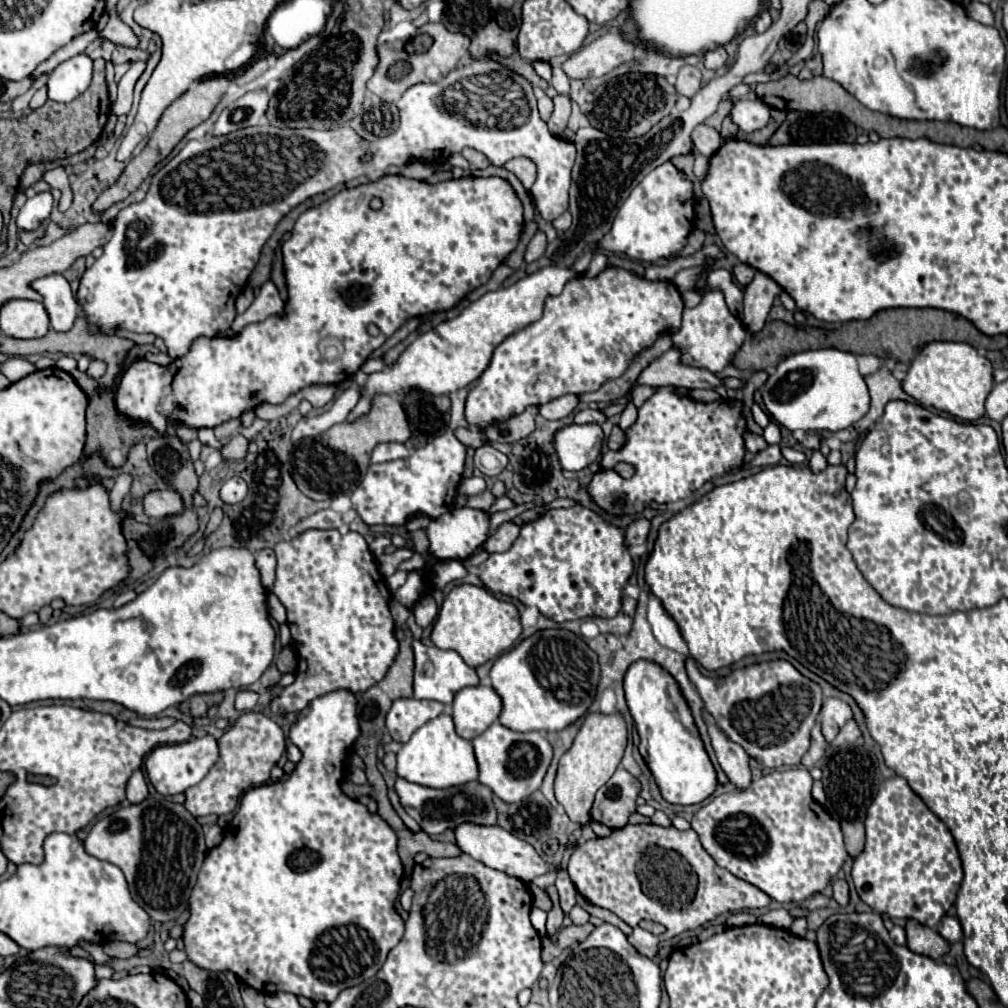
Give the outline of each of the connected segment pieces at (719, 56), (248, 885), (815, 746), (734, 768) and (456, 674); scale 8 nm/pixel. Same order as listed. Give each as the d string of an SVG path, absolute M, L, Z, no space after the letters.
M716 47L716 49L704 53L706 69L720 69L720 67L726 65L726 61L728 61L728 53L726 53L724 47Z
M334 691L330 695L314 699L306 709L298 713L296 723L290 729L290 741L302 751L302 761L296 765L296 771L290 777L284 777L276 783L252 787L242 795L238 813L234 815L230 829L224 833L222 843L208 851L200 867L198 881L190 895L190 903L188 903L190 917L184 923L182 939L184 939L188 959L198 969L232 971L238 979L242 979L246 985L254 987L260 993L288 991L294 995L304 995L312 1001L326 1001L326 1003L332 1003L338 997L338 993L344 991L346 987L354 987L378 973L378 969L386 961L388 951L398 943L404 931L404 921L394 909L394 899L398 895L400 877L404 869L396 853L396 833L386 825L386 821L382 821L378 815L370 815L362 803L346 797L340 789L340 781L346 775L346 753L356 741L358 733L360 733L360 727L356 719L356 695L350 695L350 691Z
M816 721L816 725L814 725L814 729L812 729L812 747L810 747L810 751L802 757L802 765L804 765L806 769L810 769L810 767L826 753L826 747L828 747L828 741L826 741L824 735L822 735L820 721Z
M708 723L708 731L710 731L710 737L712 737L712 745L714 745L718 763L722 767L722 771L728 775L730 783L738 791L748 789L750 783L752 783L752 775L750 775L746 751L738 743L732 743L716 725Z
M420 640L412 642L414 652L414 676L413 697L414 699L432 699L440 701L444 705L450 705L454 695L464 687L476 687L478 675L476 671L464 663L464 659L456 651L444 651L438 647L426 647Z

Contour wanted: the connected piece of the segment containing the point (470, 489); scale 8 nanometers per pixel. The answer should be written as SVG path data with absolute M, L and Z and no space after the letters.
M482 477L463 478L458 491L464 497L472 497L483 493L486 490L486 483Z

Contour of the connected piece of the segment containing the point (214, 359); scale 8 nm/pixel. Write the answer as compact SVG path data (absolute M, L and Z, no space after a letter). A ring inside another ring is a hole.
M384 175L374 183L344 189L318 207L304 211L296 219L290 239L282 245L288 285L284 313L248 325L232 337L198 337L188 353L170 365L158 365L146 359L134 361L120 375L114 407L128 421L146 423L162 435L172 421L194 429L214 429L262 403L284 403L302 387L338 385L354 375L370 353L408 319L448 311L470 291L484 285L506 255L516 249L522 227L522 203L512 185L502 177L462 177L428 185L402 175ZM374 197L382 201L382 209L378 211L370 207ZM370 323L380 327L378 337L368 335L366 327ZM322 337L340 339L344 343L344 355L336 361L316 357L316 343Z

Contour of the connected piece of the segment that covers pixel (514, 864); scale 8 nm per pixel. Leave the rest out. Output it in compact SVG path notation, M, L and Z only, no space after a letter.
M460 823L456 825L454 829L454 837L456 837L456 845L460 847L462 853L470 855L472 859L488 865L488 867L494 867L494 869L500 869L500 871L506 871L508 875L512 877L518 877L522 879L524 883L530 883L534 877L546 873L546 871L552 871L550 865L546 865L540 855L534 851L532 845L528 845L526 841L510 835L508 831L502 831L502 827L498 825L476 825L476 823Z

